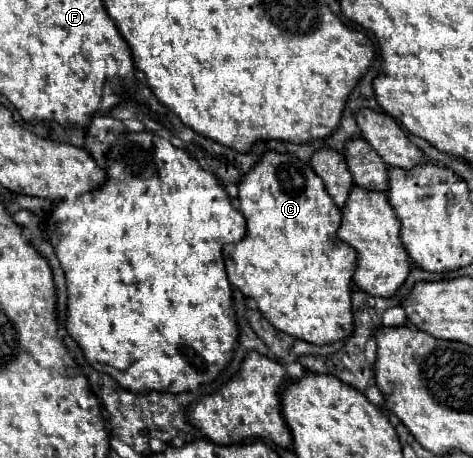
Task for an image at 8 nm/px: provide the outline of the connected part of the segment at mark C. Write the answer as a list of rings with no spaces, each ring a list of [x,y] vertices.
[[[267,152],[259,164],[239,184],[239,210],[247,220],[247,236],[237,244],[223,248],[229,282],[237,286],[247,298],[255,300],[261,314],[285,334],[311,344],[331,344],[345,340],[353,334],[353,310],[351,310],[351,284],[357,268],[357,252],[337,238],[341,226],[341,210],[333,204],[321,178],[315,170],[291,158],[289,154]]]

